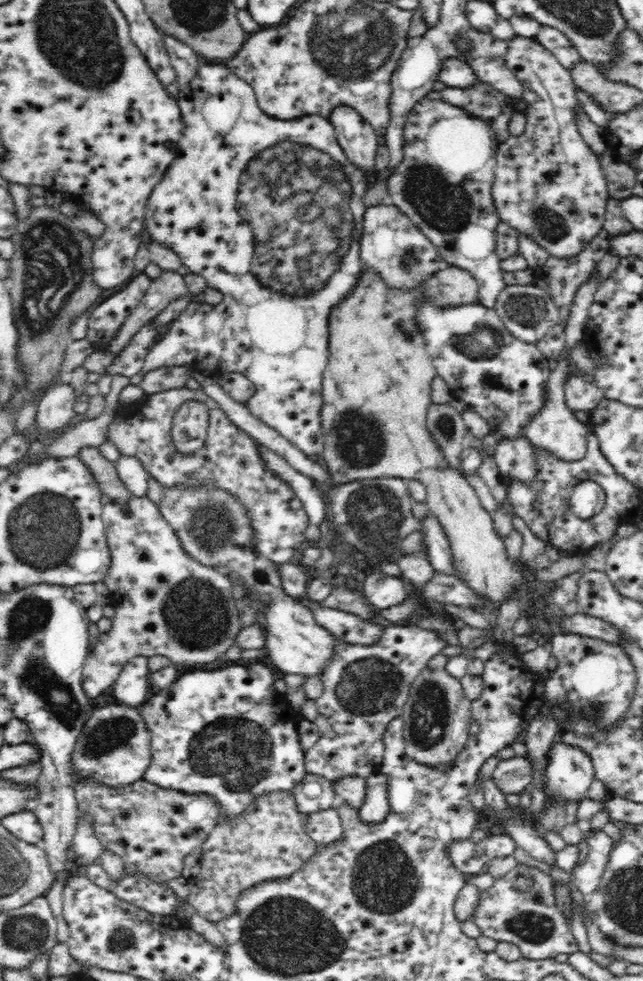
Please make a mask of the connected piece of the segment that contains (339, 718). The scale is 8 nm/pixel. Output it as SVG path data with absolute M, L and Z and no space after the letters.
M404 623L387 625L380 638L371 645L353 645L338 639L335 655L327 662L319 677L324 692L315 701L318 715L316 726L320 731L318 741L305 753L305 771L327 778L331 783L342 780L342 776L368 778L379 771L384 756L384 732L394 718L403 713L411 689L411 684L431 658L439 655L447 644L436 631L422 627L406 626Z

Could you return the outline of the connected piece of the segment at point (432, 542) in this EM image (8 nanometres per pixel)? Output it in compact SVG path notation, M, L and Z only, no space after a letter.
M432 514L422 519L422 531L425 534L426 547L429 552L429 562L434 571L442 574L456 574L450 543L442 525Z

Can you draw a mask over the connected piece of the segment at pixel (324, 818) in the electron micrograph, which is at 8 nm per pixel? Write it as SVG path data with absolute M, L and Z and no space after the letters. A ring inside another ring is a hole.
M336 808L308 814L306 833L316 844L324 846L342 838L341 820Z

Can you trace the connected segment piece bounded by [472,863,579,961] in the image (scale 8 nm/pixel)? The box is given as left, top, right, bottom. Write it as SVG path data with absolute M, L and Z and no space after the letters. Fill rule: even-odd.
M517 865L504 877L495 878L490 888L480 891L480 902L472 921L483 936L496 942L506 942L521 950L522 957L534 960L554 959L557 954L578 951L578 943L570 932L567 916L558 911L548 874L528 865ZM526 876L534 879L534 886L526 892L514 890L513 880Z

